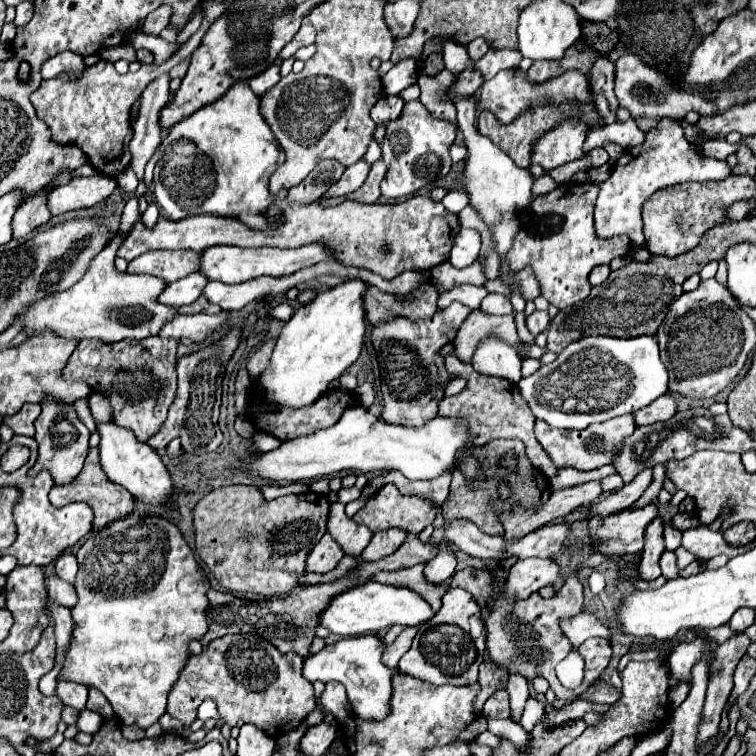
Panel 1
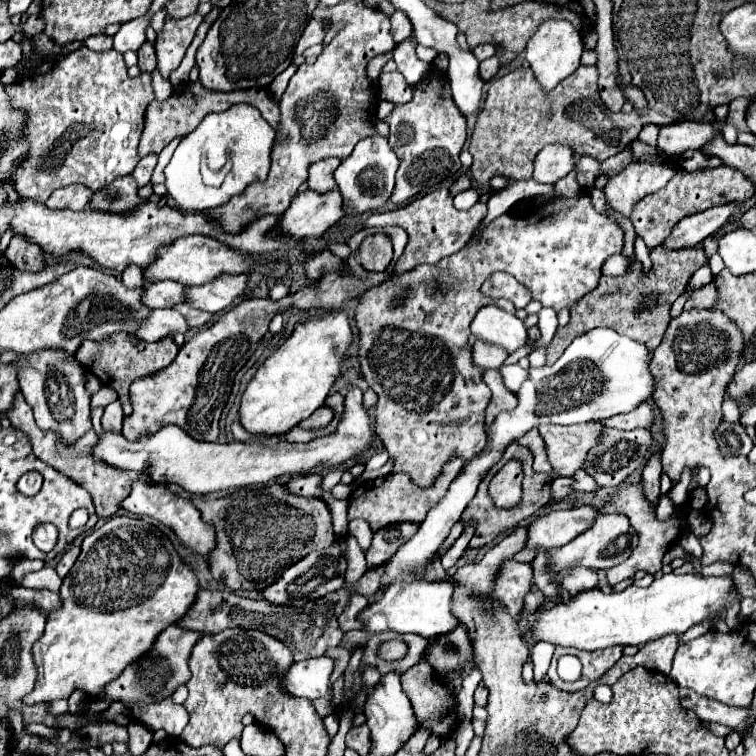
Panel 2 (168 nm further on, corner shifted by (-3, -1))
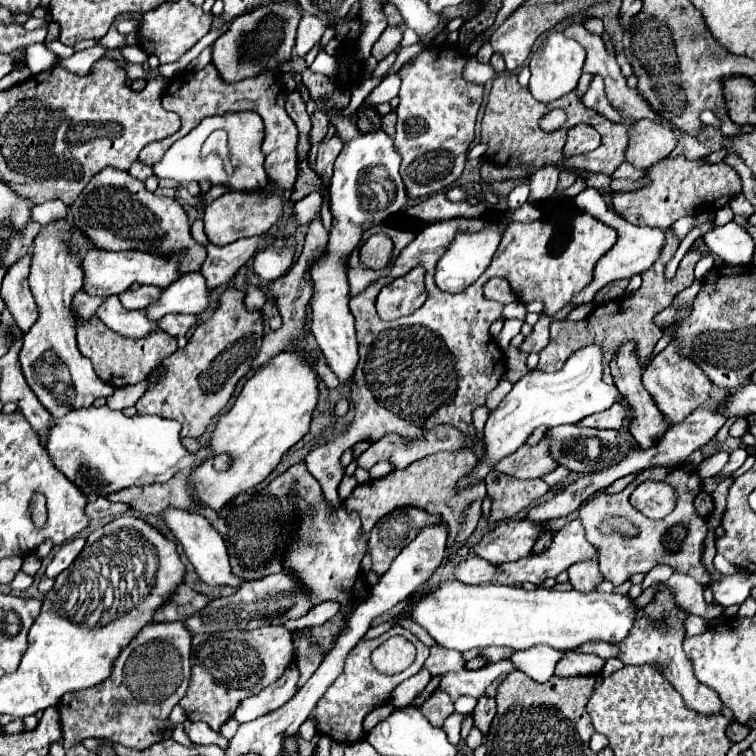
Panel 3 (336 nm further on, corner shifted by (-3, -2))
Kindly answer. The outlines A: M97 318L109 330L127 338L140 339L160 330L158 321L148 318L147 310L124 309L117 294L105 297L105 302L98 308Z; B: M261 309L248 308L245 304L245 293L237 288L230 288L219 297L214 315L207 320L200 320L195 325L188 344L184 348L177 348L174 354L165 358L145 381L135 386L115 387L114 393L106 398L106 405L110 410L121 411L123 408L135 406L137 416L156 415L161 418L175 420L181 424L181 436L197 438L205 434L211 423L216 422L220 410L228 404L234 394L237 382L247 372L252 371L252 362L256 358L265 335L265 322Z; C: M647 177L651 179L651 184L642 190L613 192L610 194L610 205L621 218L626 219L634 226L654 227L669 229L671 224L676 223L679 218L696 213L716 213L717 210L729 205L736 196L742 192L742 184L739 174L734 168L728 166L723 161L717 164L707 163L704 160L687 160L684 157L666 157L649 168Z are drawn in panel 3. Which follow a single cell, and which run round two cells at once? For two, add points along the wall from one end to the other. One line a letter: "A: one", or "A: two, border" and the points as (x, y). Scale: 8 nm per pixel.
A: one
B: two, border (146, 380), (146, 388), (135, 402), (135, 405)
C: one

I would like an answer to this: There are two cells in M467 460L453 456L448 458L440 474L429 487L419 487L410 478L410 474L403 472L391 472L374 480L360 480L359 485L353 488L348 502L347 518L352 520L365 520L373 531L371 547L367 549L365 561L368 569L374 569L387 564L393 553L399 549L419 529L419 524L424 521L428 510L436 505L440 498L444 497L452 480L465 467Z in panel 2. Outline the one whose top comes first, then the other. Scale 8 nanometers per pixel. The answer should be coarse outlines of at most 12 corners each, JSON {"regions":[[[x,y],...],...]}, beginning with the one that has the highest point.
{"regions":[[[448,458],[425,488],[410,474],[360,480],[347,500],[348,521],[373,532],[420,524],[467,460]],[[392,523],[373,532],[368,569],[387,564],[419,524]]]}

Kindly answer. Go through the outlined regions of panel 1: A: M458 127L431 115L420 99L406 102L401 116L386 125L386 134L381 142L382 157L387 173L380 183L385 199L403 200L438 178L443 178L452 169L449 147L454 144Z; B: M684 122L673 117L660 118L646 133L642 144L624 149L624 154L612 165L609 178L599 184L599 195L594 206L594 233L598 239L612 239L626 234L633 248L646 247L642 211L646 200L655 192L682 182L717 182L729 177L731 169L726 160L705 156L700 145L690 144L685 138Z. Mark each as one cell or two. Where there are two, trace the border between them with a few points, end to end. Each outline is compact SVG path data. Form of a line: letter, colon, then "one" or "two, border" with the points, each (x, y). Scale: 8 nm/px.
A: one
B: one

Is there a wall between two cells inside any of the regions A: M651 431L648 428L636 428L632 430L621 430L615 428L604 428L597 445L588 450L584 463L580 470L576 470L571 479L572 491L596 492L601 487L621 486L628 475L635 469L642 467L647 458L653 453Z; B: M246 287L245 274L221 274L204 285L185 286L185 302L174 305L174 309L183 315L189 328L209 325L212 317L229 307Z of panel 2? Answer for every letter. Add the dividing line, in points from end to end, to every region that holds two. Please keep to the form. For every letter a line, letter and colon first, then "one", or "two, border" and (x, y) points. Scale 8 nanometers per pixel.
A: two, border (580, 468), (590, 477), (599, 487)
B: two, border (185, 303), (199, 308), (213, 315)

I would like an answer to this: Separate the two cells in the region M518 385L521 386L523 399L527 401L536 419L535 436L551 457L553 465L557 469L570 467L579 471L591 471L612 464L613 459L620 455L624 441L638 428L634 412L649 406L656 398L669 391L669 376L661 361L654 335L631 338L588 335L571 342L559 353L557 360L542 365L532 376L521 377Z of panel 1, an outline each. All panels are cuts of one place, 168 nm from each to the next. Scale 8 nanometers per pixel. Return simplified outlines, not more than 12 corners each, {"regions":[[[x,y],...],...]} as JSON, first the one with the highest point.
{"regions":[[[588,335],[521,377],[554,428],[634,414],[669,391],[654,335]],[[634,414],[534,432],[553,465],[579,471],[612,464],[636,428]]]}

